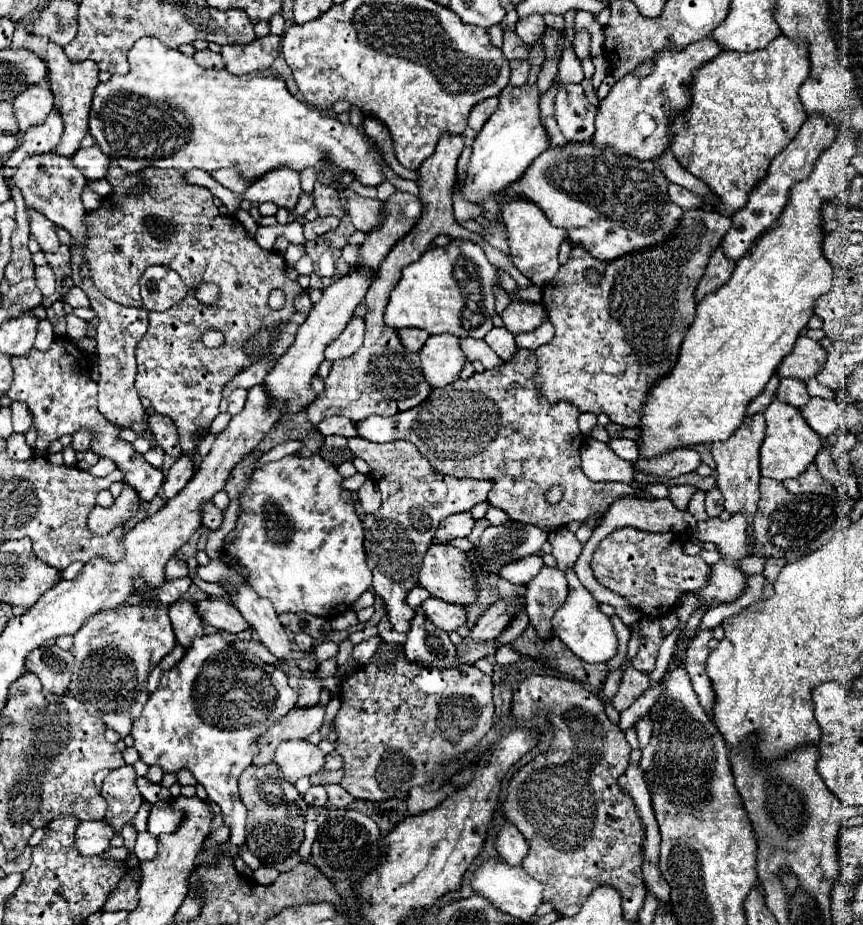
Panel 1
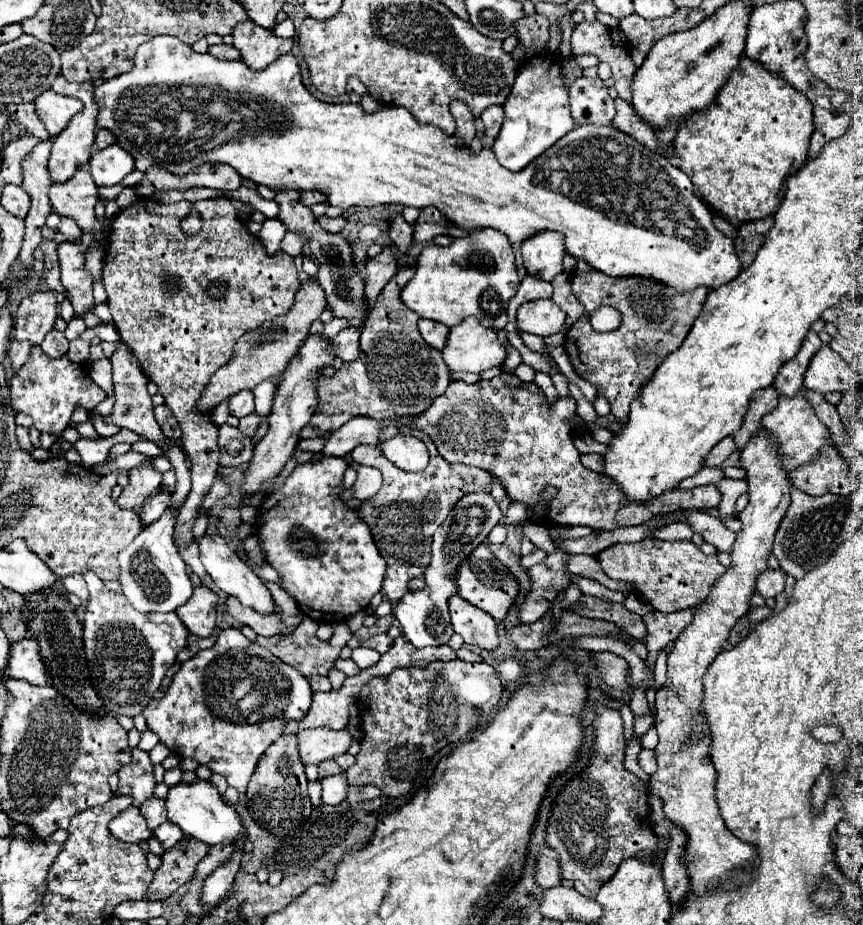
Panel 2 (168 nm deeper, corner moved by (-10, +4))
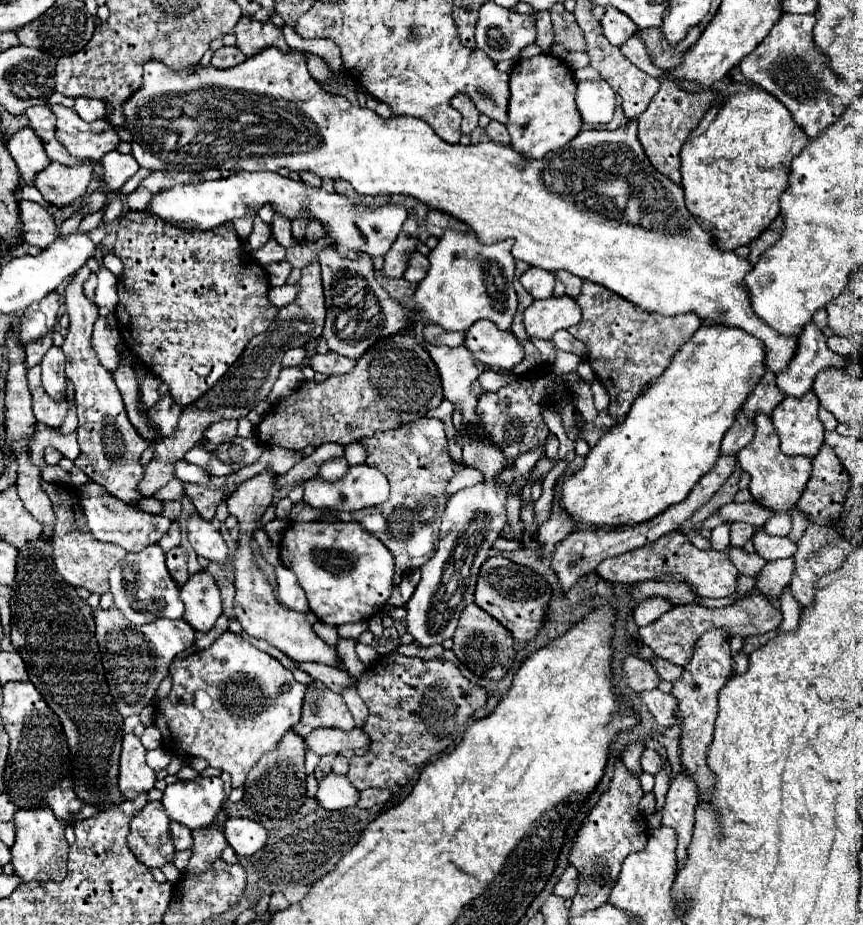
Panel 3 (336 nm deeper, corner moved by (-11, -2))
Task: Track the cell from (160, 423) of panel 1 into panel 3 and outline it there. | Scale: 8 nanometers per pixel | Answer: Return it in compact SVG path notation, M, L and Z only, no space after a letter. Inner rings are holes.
M168 393L162 395L160 401L154 407L148 409L148 417L158 427L158 431L160 431L162 437L172 435L172 431L174 431L174 427L178 423L180 413L182 413L182 407L176 405L176 401L172 399L172 395L168 395Z

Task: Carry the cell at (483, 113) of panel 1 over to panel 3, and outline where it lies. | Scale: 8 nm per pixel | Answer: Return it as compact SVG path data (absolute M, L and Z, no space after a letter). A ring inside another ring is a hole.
M490 121L490 125L486 127L486 135L494 141L494 143L502 143L502 145L510 145L510 135L508 129L498 123L498 121Z

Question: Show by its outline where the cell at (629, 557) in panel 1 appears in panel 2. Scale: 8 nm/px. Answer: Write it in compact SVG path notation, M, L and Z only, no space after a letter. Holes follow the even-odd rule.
M643 539L641 543L617 543L601 551L597 561L611 579L631 583L641 597L663 613L681 611L703 601L711 583L725 571L715 555L703 555L691 541L669 543L659 539Z

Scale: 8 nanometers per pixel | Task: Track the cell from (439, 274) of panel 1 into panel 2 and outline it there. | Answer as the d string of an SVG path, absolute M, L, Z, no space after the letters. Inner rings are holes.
M485 229L473 231L467 237L459 237L447 247L427 245L417 259L417 275L401 291L401 301L421 319L431 319L447 327L461 323L465 317L475 317L483 327L503 329L507 325L507 301L517 293L517 289L519 273L515 267L515 255L511 255L511 243L507 235L501 231Z

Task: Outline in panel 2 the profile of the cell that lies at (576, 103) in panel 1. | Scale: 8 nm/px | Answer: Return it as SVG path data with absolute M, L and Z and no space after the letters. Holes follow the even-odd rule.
M579 77L569 87L571 97L571 117L575 125L613 125L615 103L607 93L605 83L595 77Z

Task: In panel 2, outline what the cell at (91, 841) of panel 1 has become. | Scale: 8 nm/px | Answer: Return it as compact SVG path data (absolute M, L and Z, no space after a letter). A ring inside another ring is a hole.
M127 807L117 817L113 817L109 821L109 831L111 835L115 835L115 839L127 841L127 843L141 843L153 837L137 807Z

